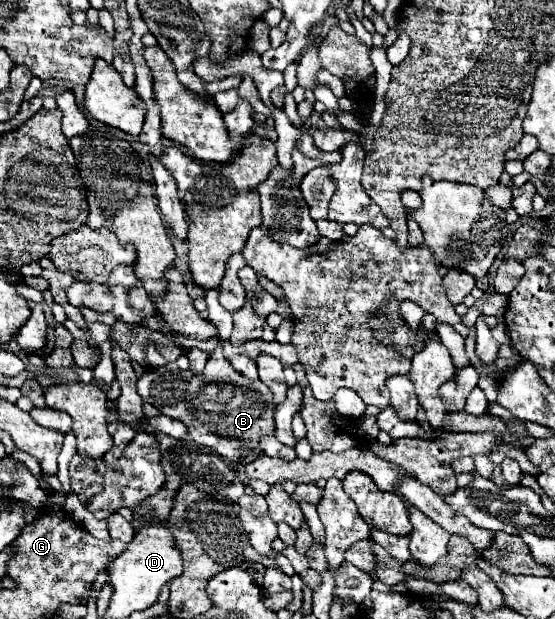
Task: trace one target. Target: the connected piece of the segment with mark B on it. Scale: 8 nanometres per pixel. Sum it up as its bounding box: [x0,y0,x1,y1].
[137,350,275,464]

